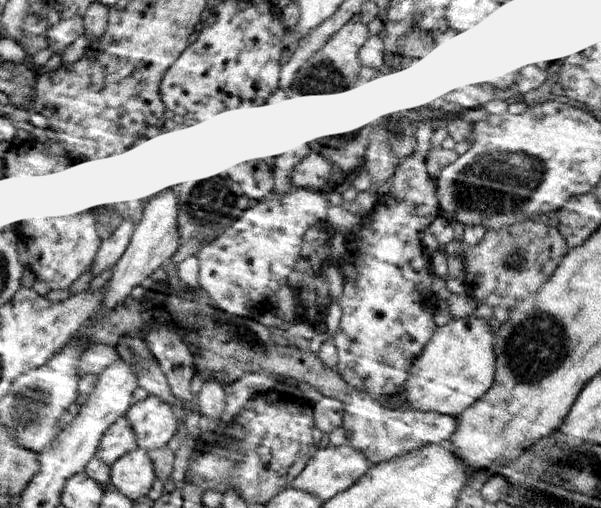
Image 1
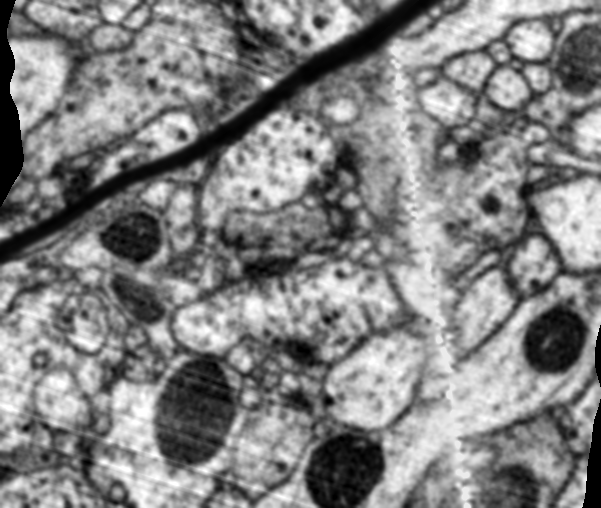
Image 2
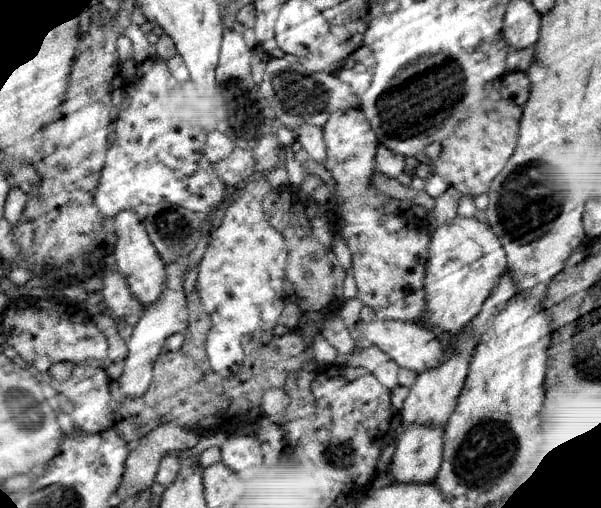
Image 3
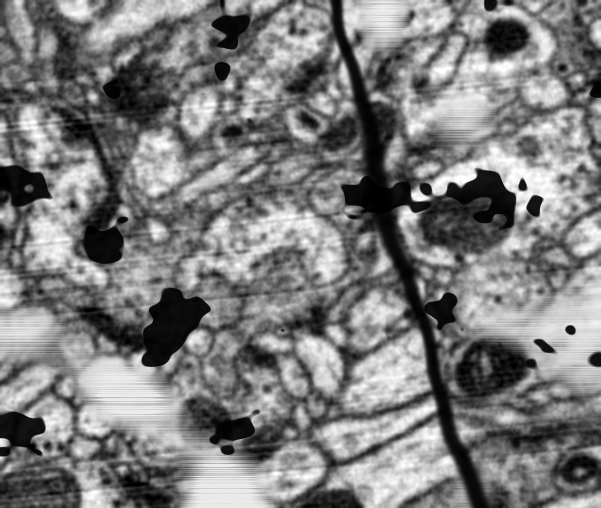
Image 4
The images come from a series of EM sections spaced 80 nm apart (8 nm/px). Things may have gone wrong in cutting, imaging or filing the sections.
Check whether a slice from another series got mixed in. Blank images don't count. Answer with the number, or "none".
none

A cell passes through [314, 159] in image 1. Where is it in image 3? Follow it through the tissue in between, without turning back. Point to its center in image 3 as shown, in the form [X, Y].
[235, 169]

